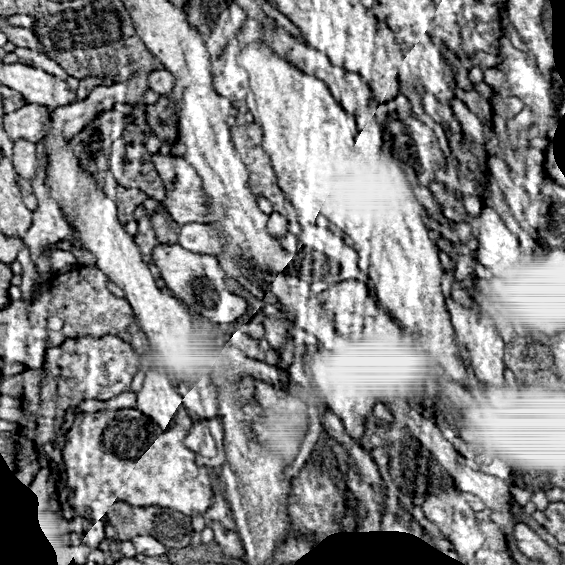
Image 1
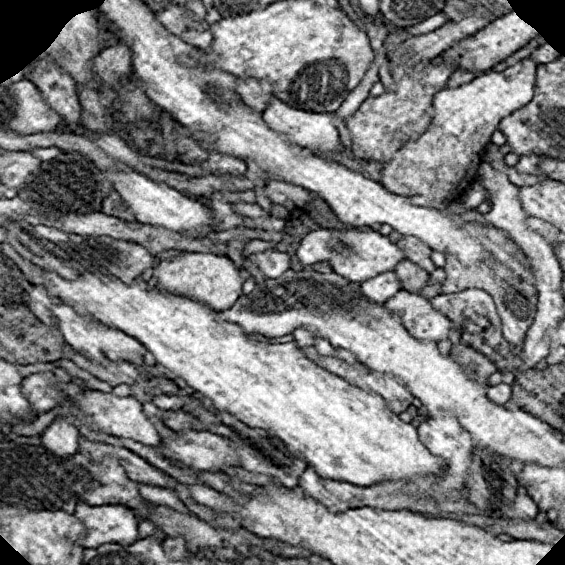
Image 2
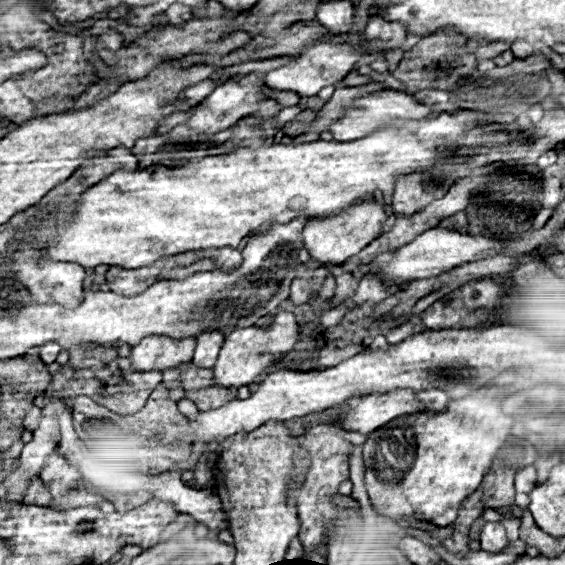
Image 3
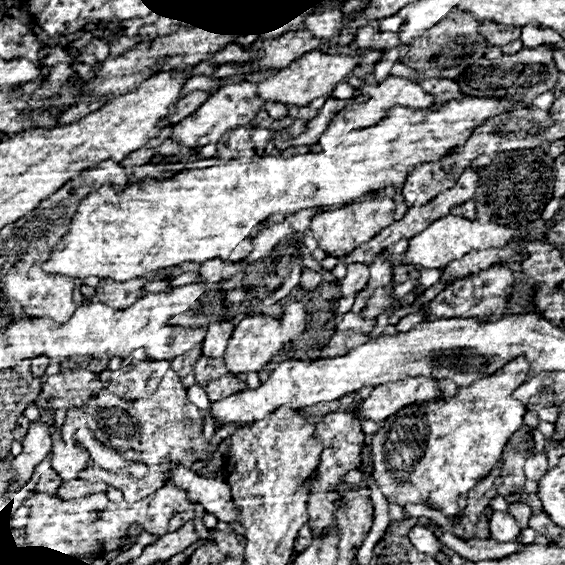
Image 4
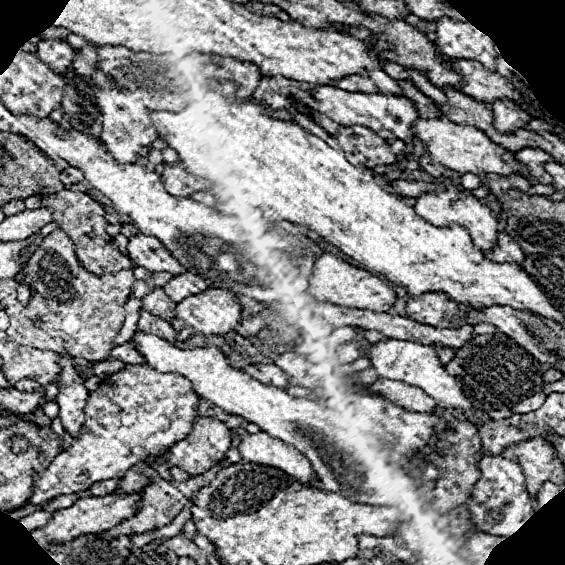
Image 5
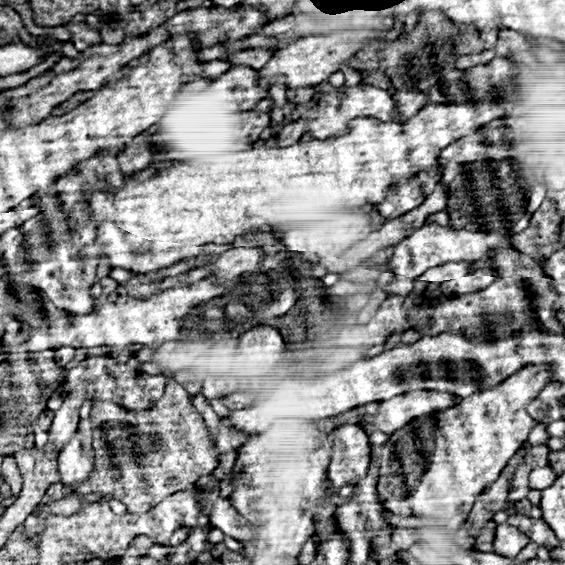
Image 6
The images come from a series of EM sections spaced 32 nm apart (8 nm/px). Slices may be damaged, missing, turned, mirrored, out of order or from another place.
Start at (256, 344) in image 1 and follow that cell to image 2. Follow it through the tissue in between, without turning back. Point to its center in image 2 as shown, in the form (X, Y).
(284, 193)

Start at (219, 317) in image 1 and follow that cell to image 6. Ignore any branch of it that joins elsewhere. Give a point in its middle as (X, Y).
(259, 351)

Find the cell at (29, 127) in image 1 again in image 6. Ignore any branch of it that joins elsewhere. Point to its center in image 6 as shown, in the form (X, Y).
(77, 461)

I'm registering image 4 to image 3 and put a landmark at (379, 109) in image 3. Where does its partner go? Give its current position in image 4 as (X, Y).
(389, 97)

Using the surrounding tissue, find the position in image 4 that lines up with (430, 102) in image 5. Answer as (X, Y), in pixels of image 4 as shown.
(258, 65)

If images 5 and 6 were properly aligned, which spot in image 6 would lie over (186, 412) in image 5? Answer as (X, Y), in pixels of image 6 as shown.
(312, 442)

